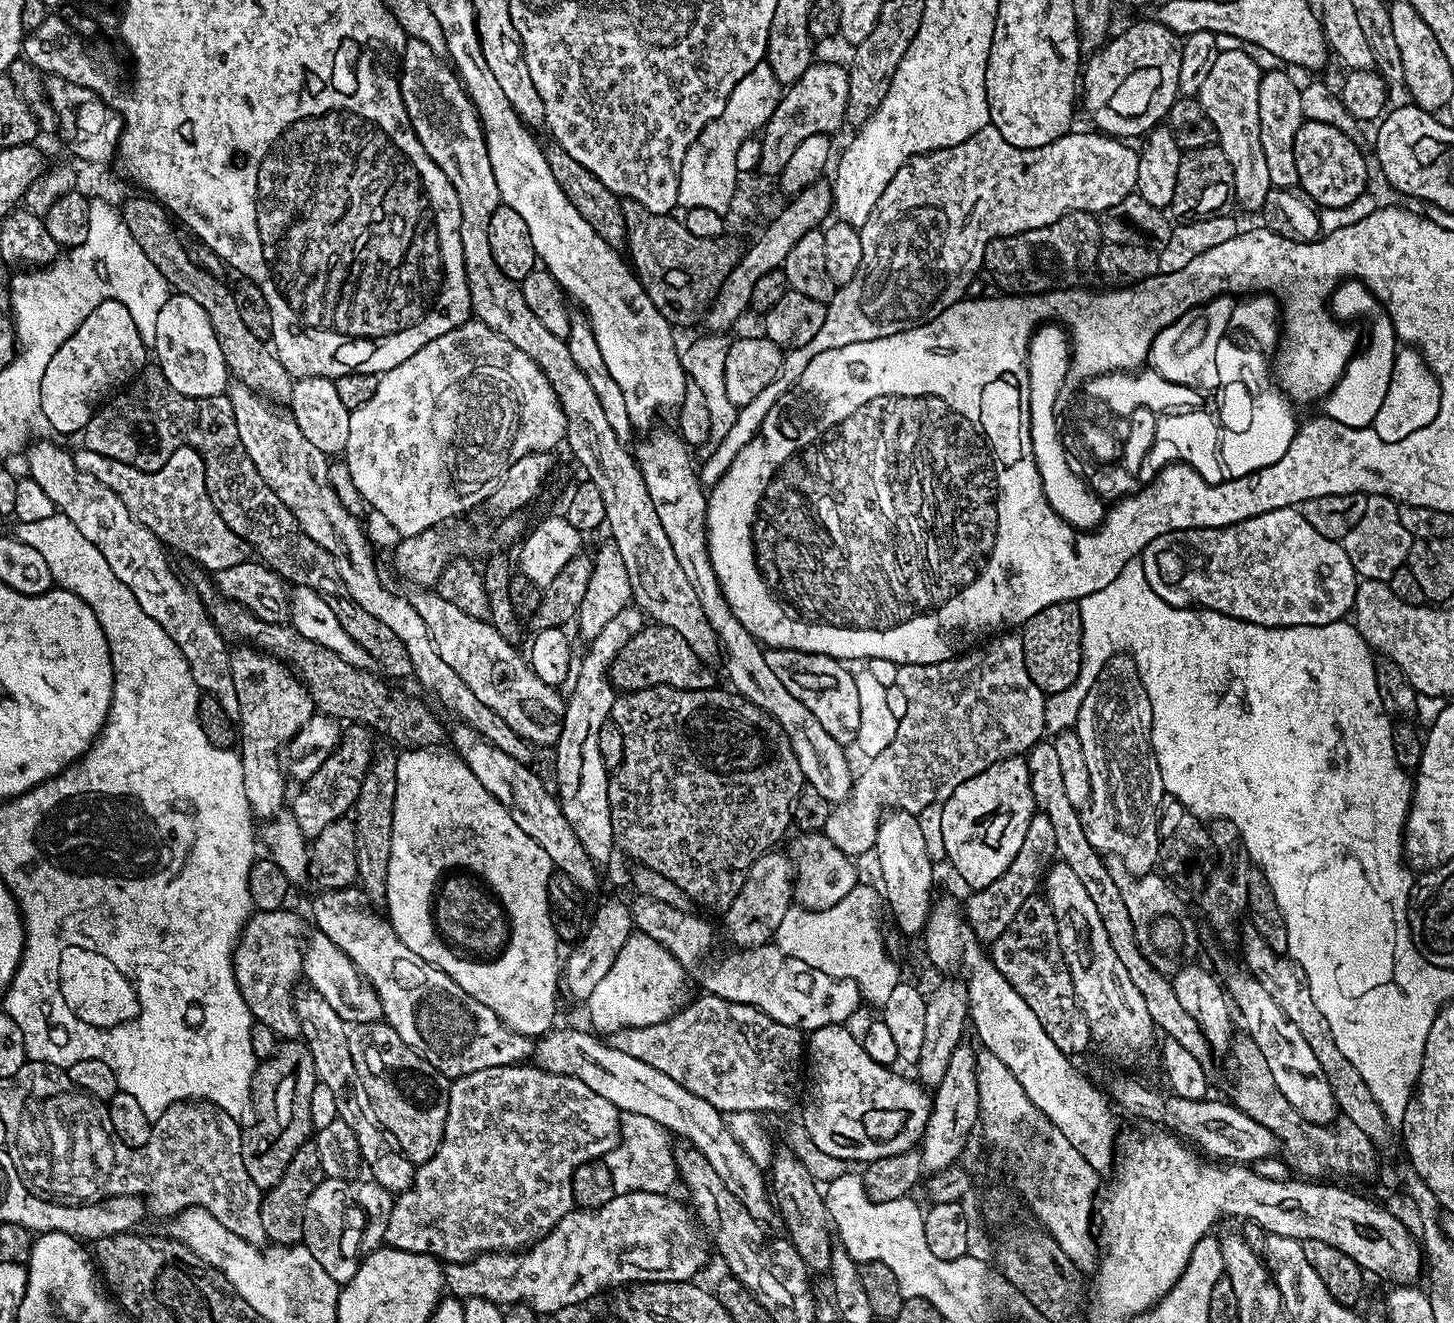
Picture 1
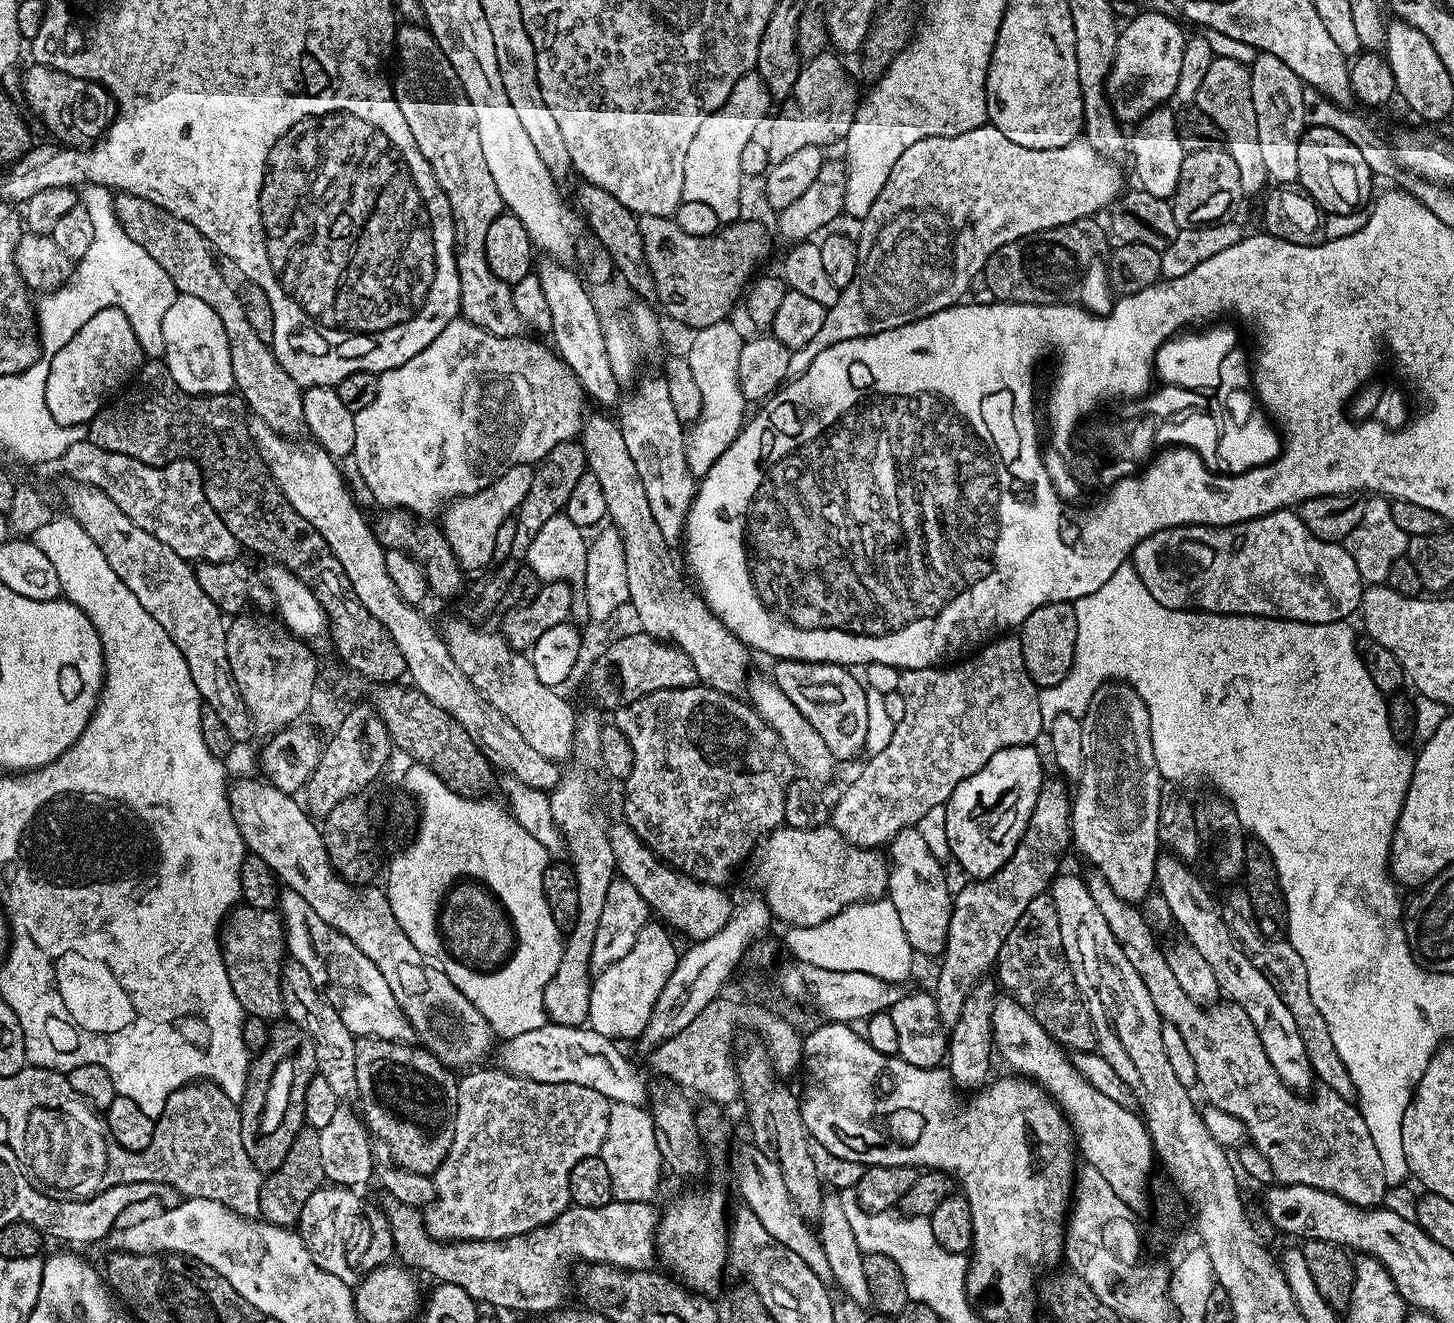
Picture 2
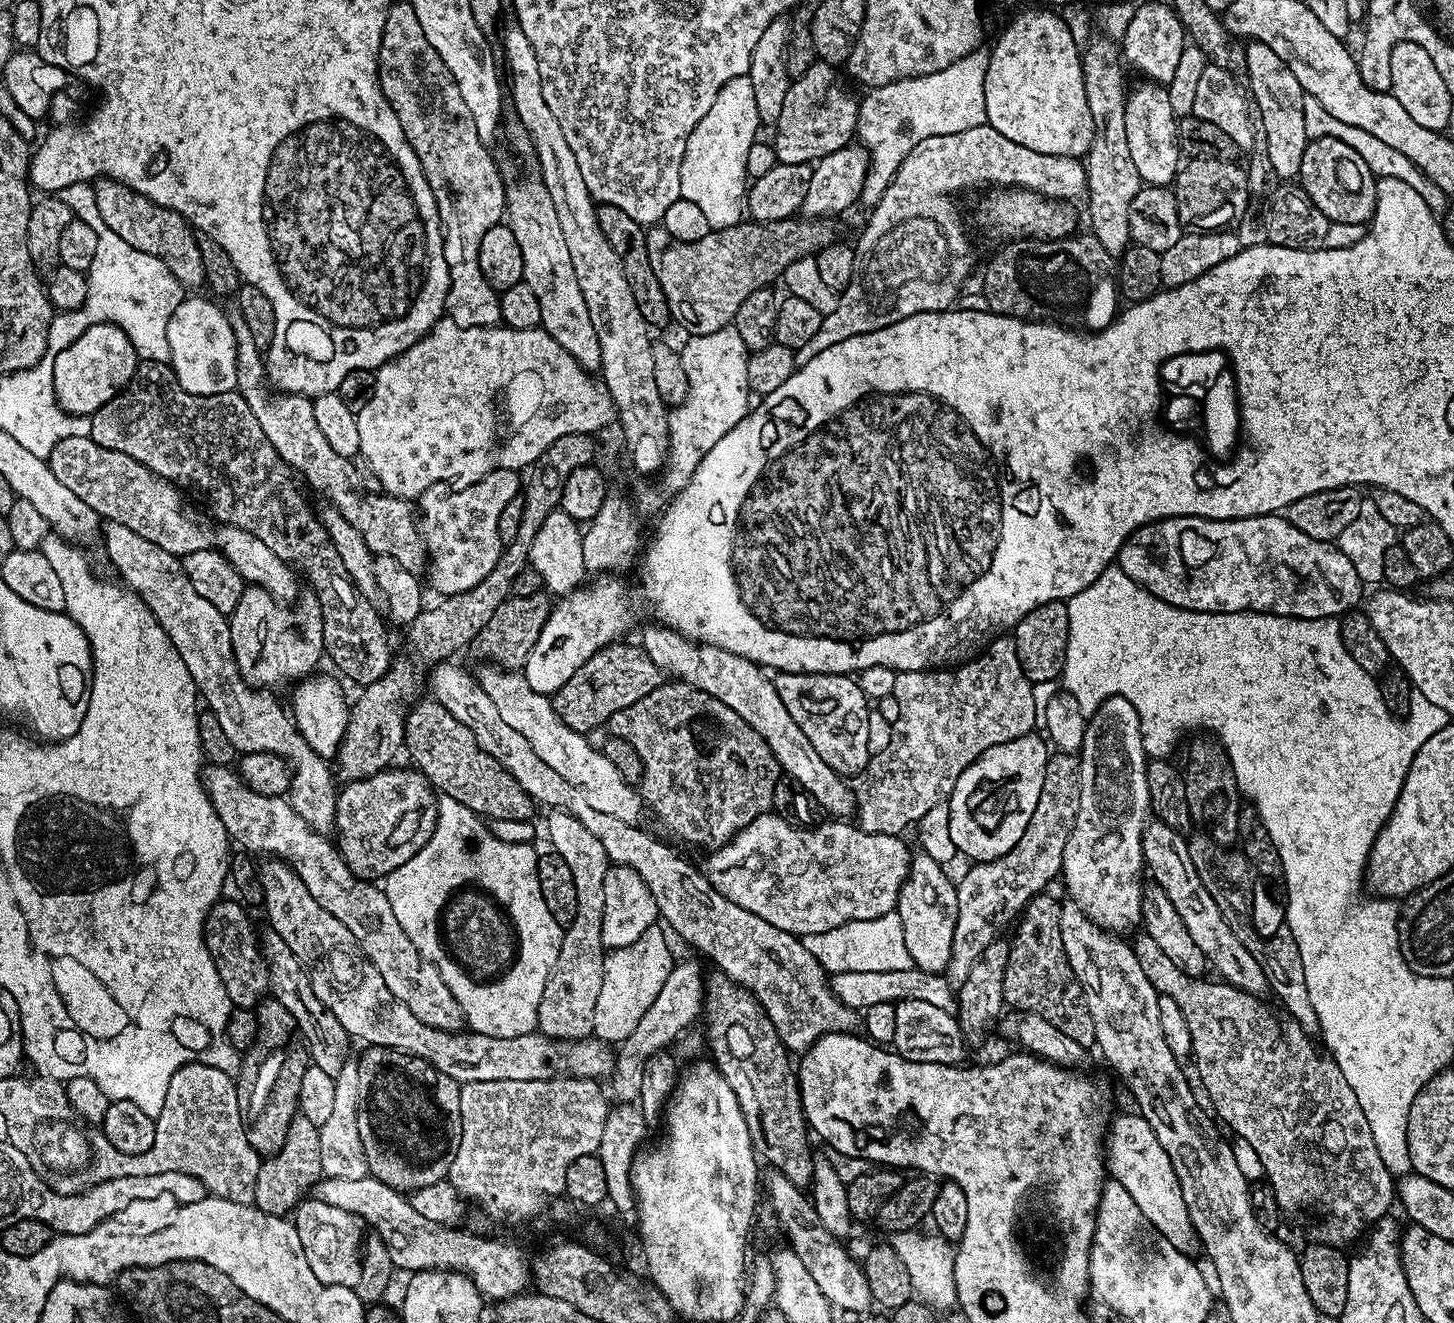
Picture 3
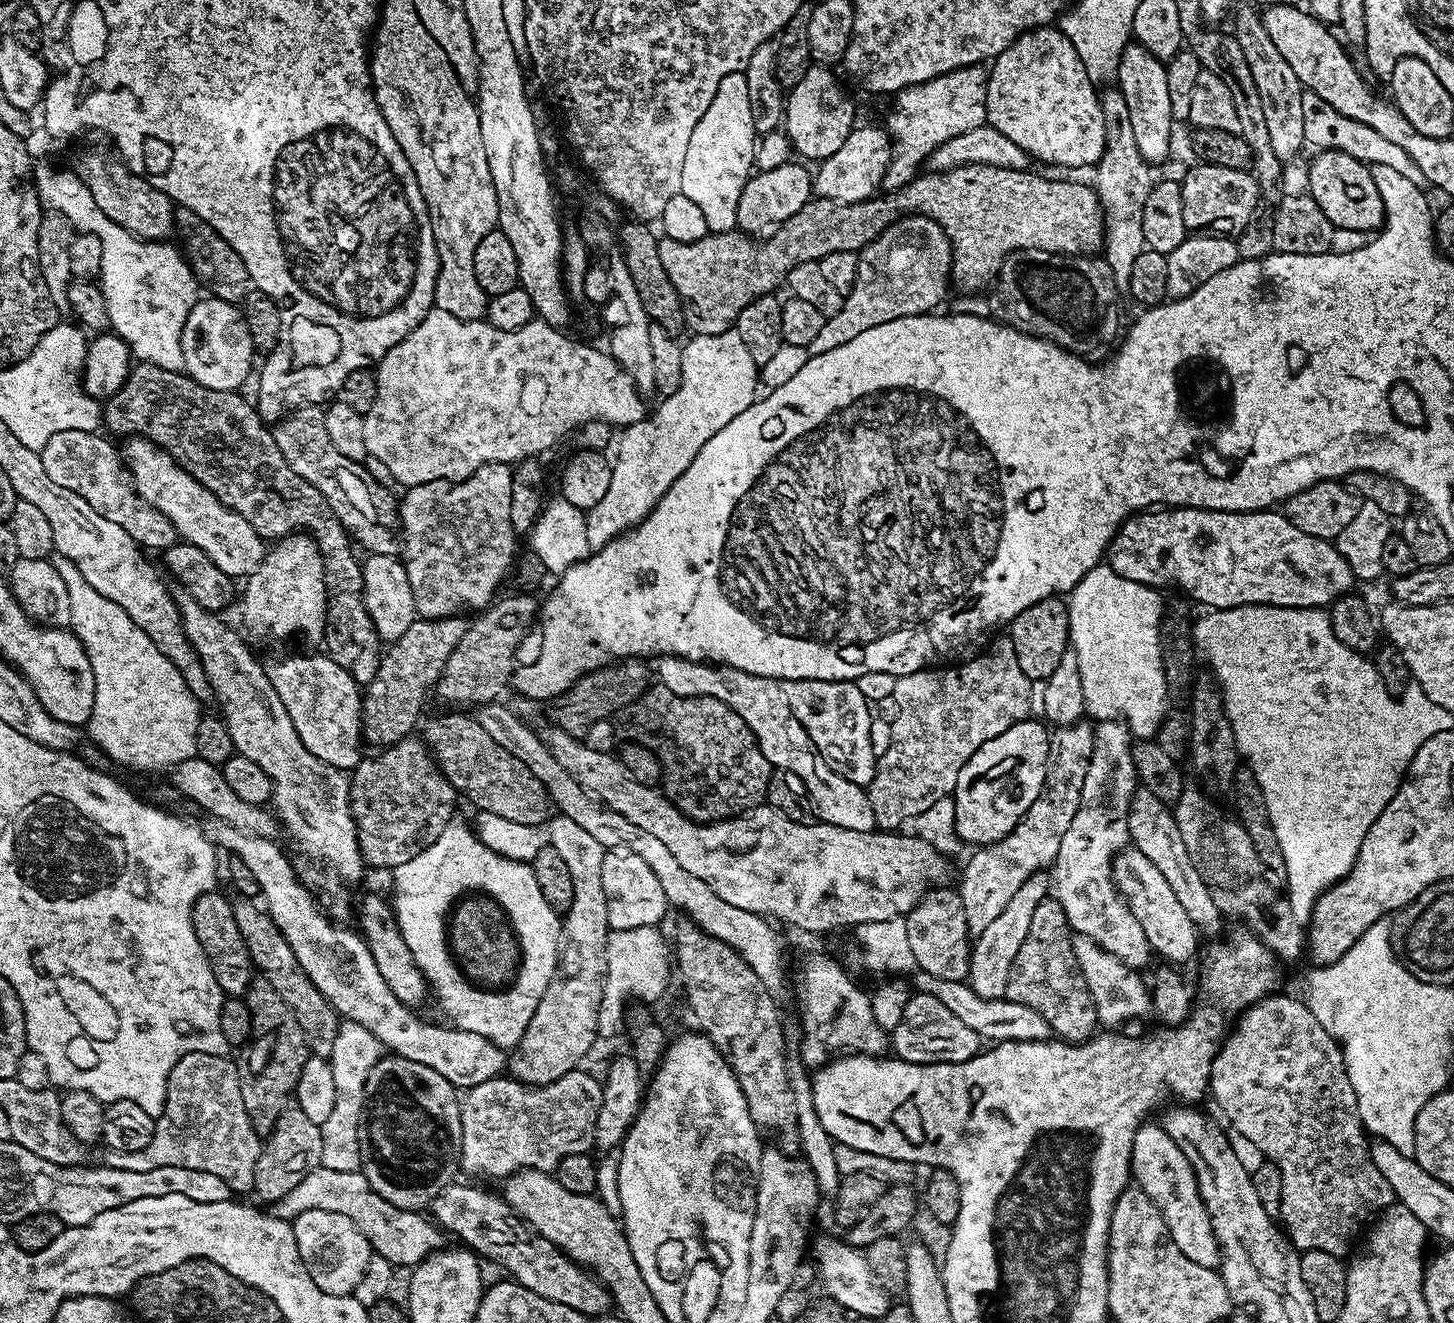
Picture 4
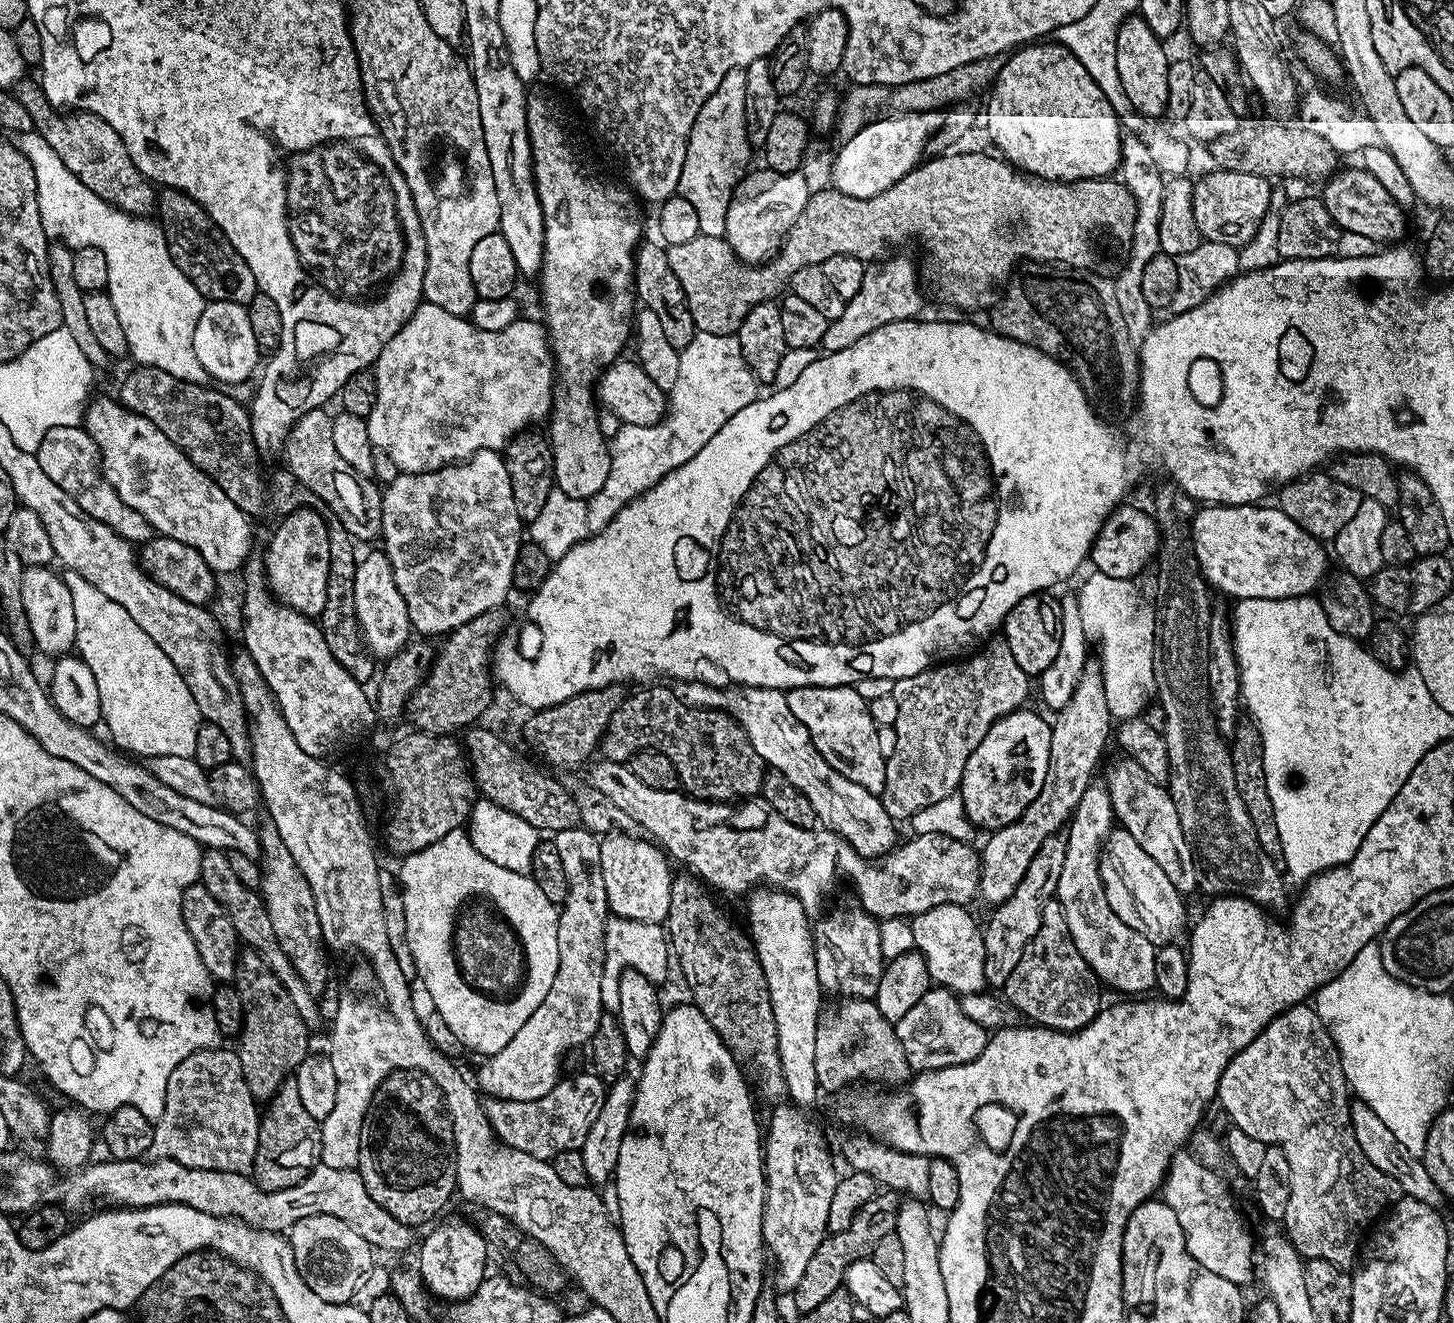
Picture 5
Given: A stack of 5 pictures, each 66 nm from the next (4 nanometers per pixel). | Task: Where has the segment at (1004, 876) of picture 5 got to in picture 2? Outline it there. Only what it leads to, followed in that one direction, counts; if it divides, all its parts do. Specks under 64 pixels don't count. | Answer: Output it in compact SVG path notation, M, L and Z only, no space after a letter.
M1045 779L1038 802L1030 814L1030 822L1012 857L992 876L984 880L973 879L961 892L955 893L948 937L934 989L938 1014L946 1026L958 1022L971 988L987 973L984 972L987 968L989 971L995 965L1002 942L1006 942L1006 934L1014 930L1014 922L1022 918L1022 910L1030 906L1032 899L1045 895L1061 871L1060 859L1070 848L1072 839L1072 805L1070 792L1068 796L1064 789L1065 781L1057 779Z

